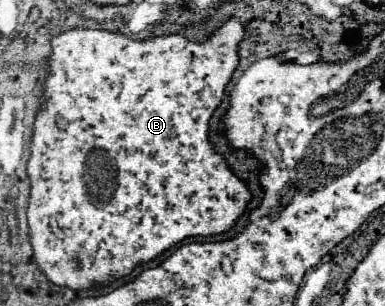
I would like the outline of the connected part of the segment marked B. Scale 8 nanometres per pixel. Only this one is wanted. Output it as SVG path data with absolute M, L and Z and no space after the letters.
M230 18L210 40L198 44L188 42L184 36L172 34L162 38L152 38L144 42L130 40L126 36L108 30L86 30L76 28L58 34L52 40L52 56L48 58L48 78L44 88L44 108L36 114L34 138L30 144L28 178L32 184L30 204L28 204L28 224L30 224L30 244L34 250L34 260L50 282L58 286L68 286L72 290L90 288L94 284L108 284L112 278L130 274L140 262L150 262L164 250L182 242L190 236L212 236L226 232L246 210L250 202L250 192L244 182L240 182L230 170L226 160L212 150L208 140L208 120L218 108L224 88L238 66L238 42L244 38L244 26L240 20Z

